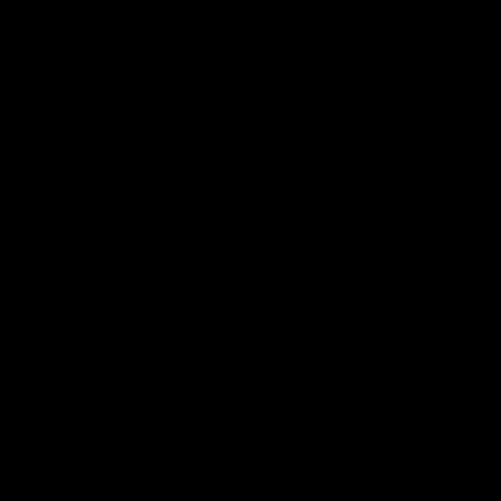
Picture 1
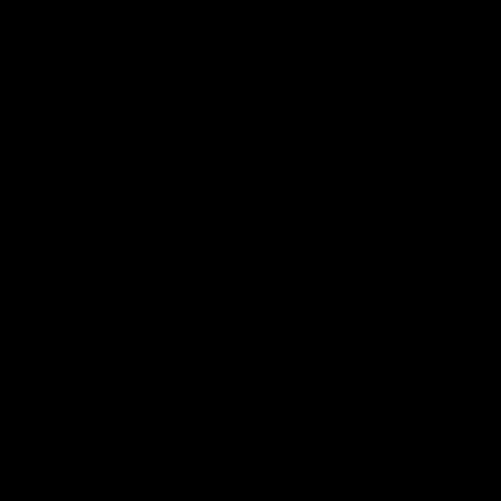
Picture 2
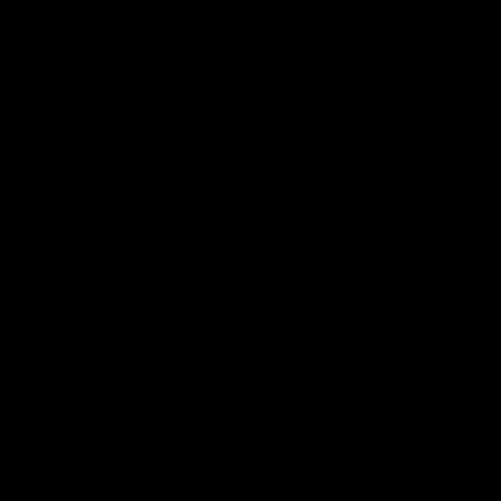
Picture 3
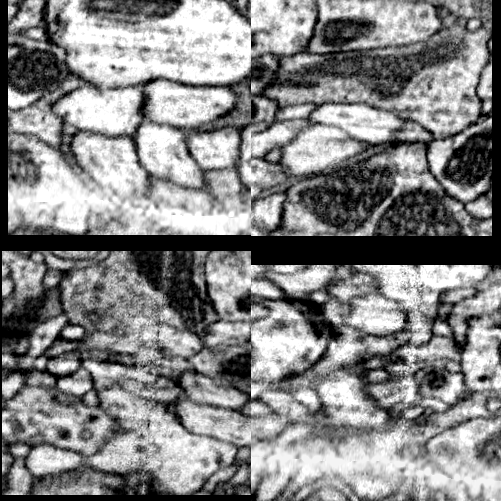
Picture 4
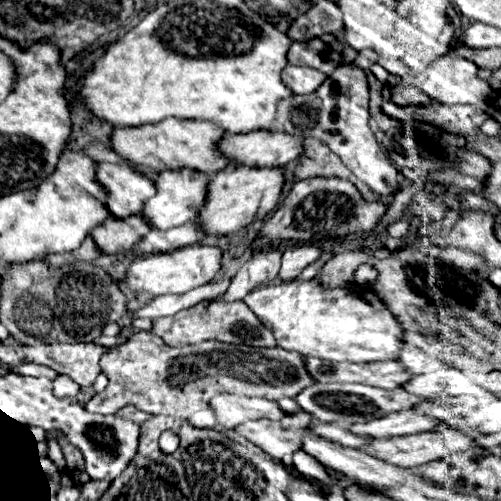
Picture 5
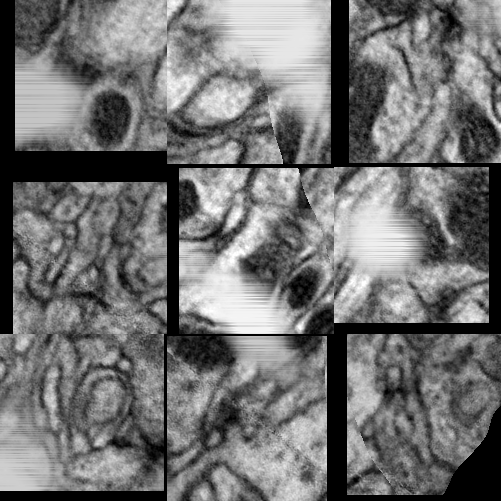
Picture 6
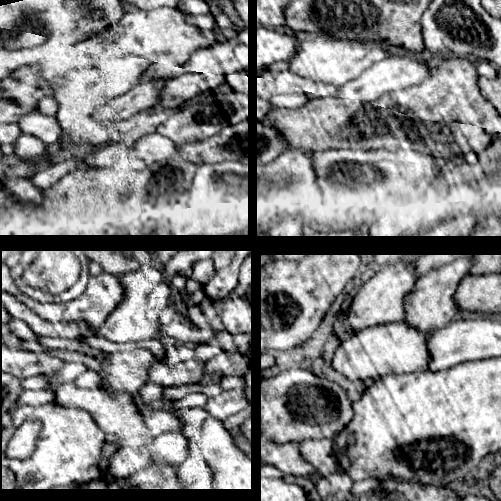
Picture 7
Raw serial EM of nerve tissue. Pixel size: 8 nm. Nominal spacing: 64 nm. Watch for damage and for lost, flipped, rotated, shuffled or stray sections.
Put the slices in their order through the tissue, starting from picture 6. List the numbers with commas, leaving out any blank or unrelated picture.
6, 7, 4, 5

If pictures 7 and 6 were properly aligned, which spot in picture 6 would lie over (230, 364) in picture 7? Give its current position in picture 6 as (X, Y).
(100, 229)

